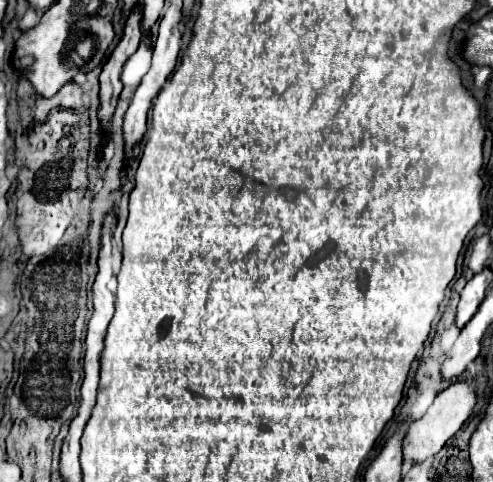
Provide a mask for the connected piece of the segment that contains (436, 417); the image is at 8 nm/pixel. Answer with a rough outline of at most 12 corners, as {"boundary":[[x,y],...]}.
{"boundary":[[472,382],[442,390],[408,426],[404,464],[422,464],[470,418]]}

